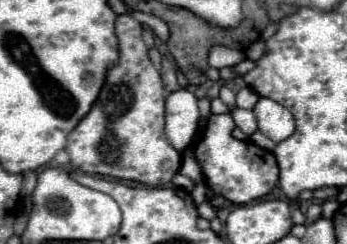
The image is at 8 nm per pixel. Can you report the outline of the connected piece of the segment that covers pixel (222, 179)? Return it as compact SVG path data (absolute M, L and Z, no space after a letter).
M230 113L226 115L210 115L202 141L196 147L196 159L204 169L206 185L216 195L224 195L228 201L236 205L244 205L268 195L278 183L278 165L270 151L250 143L238 141L232 137L234 121Z

